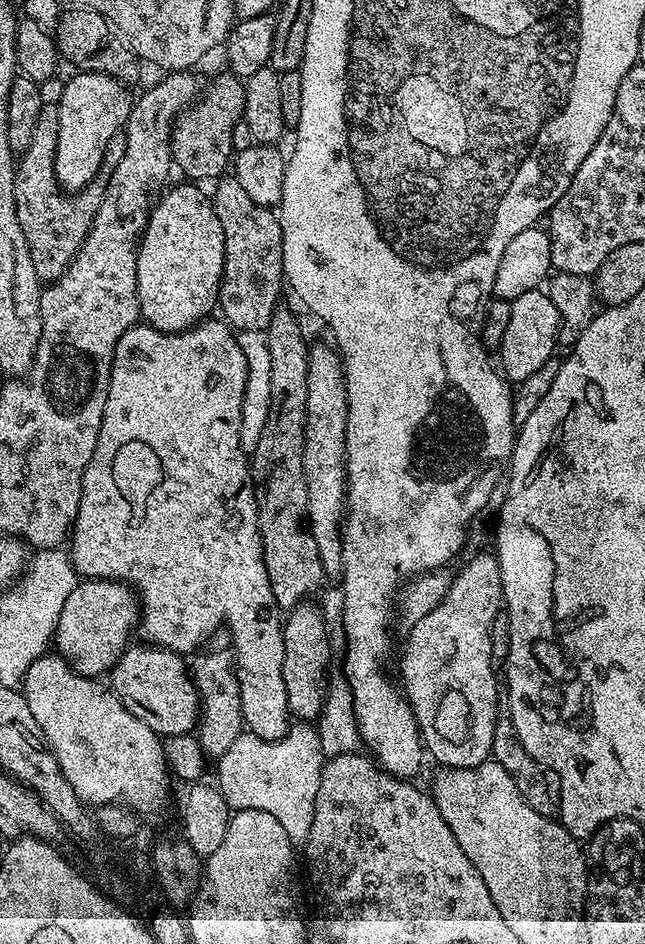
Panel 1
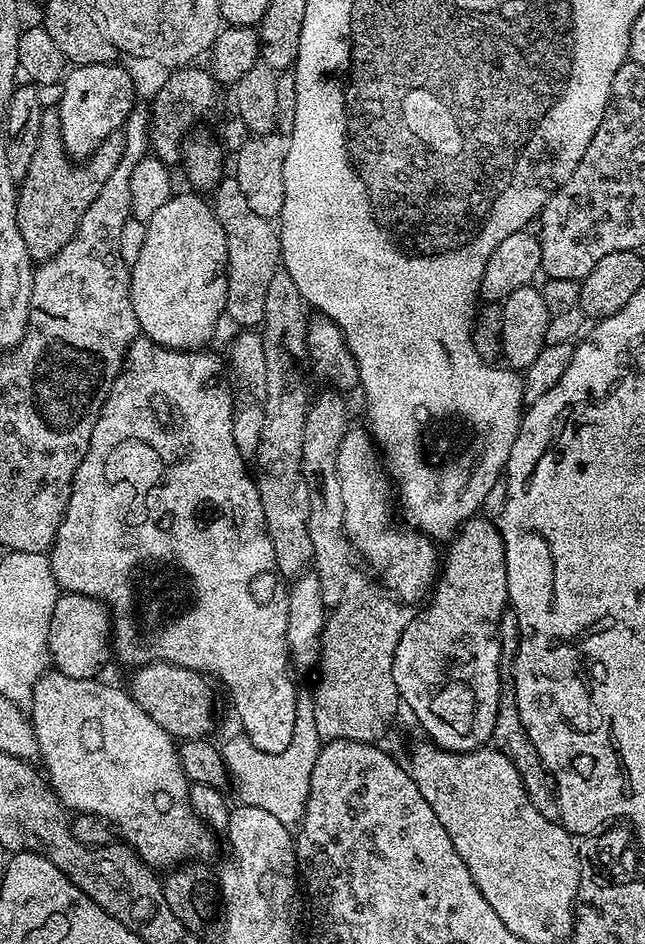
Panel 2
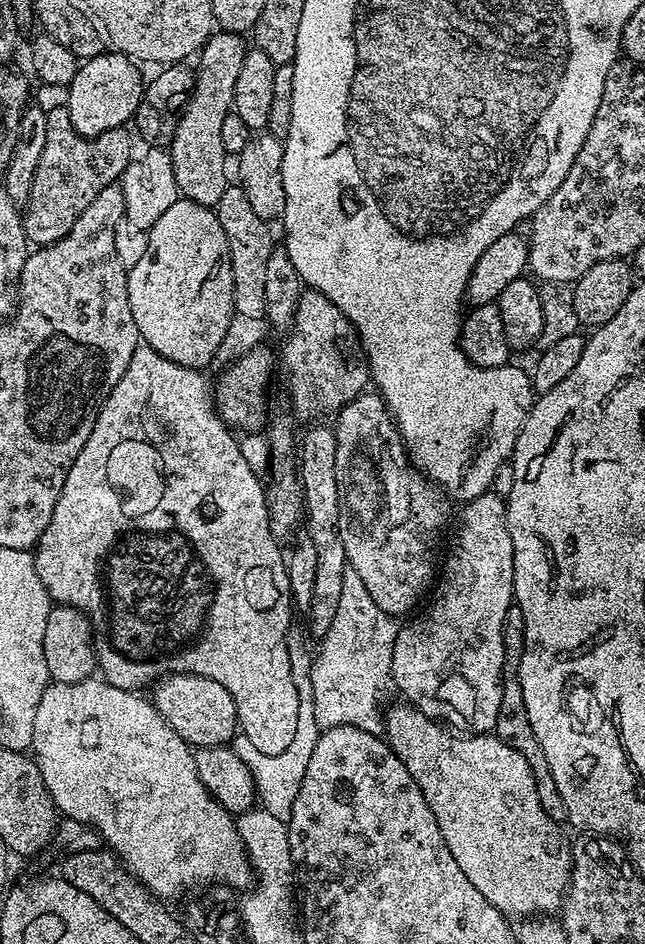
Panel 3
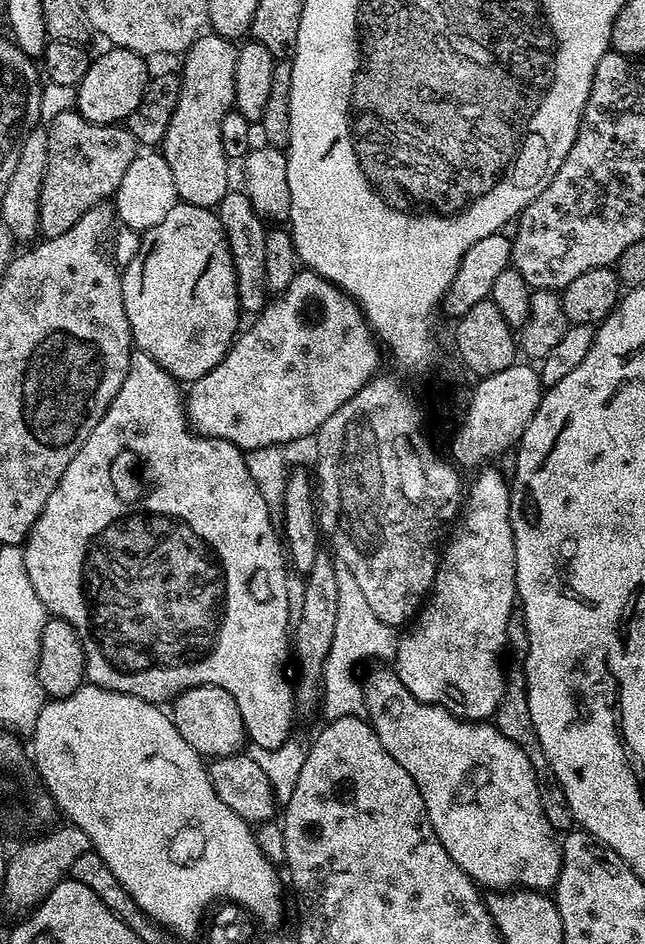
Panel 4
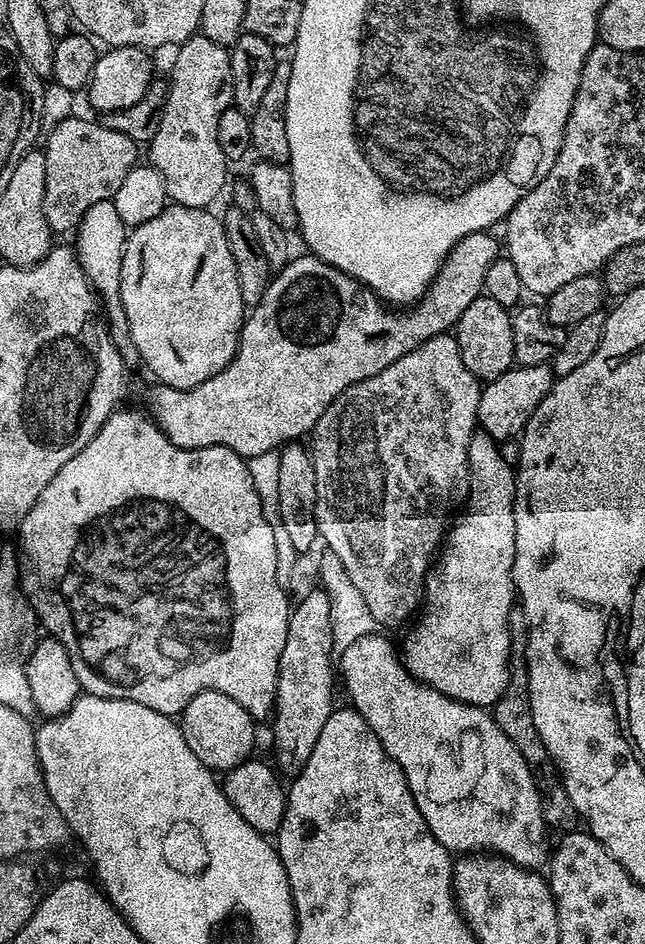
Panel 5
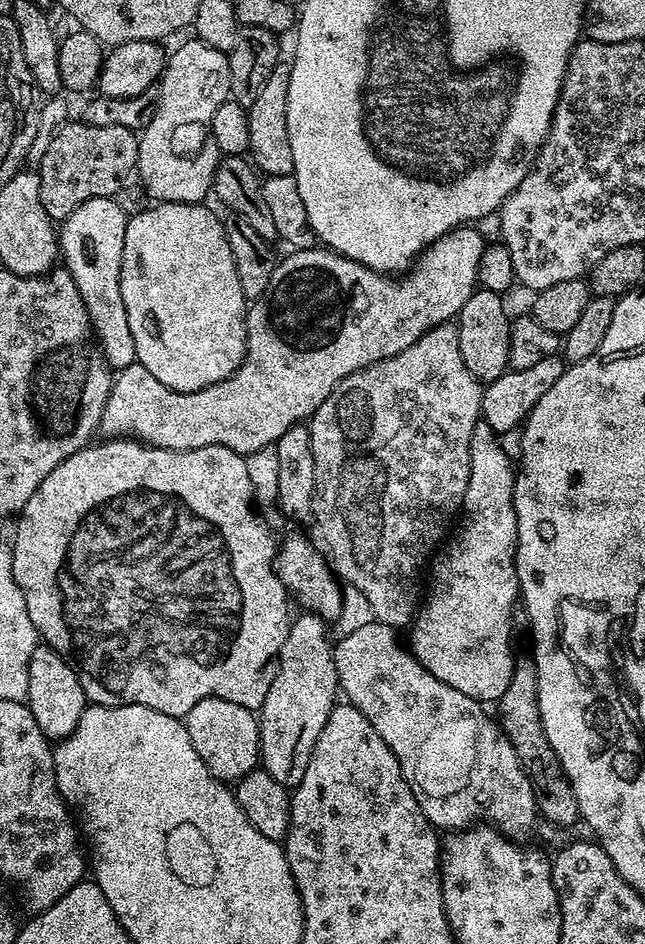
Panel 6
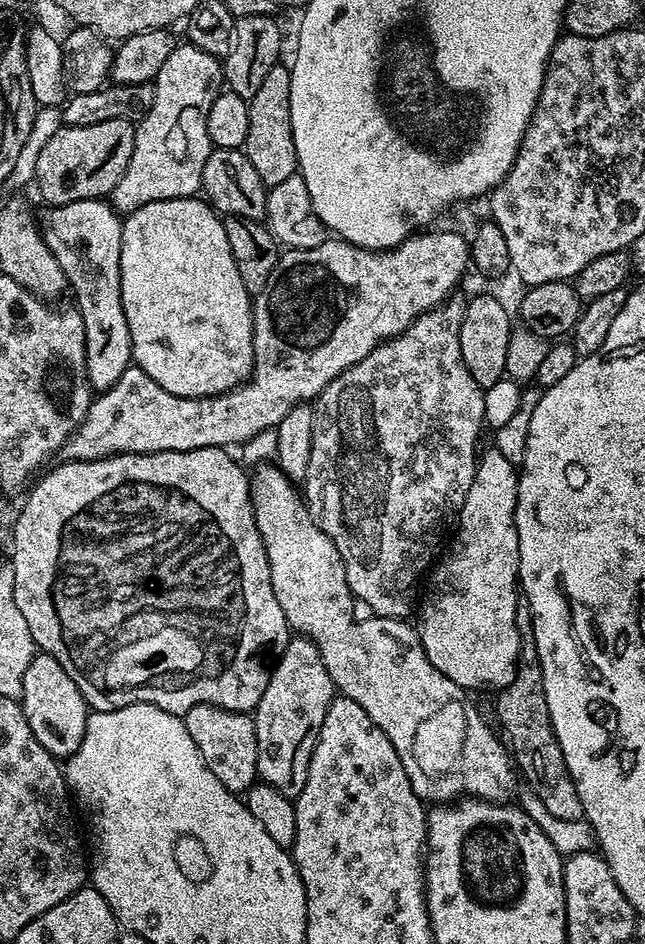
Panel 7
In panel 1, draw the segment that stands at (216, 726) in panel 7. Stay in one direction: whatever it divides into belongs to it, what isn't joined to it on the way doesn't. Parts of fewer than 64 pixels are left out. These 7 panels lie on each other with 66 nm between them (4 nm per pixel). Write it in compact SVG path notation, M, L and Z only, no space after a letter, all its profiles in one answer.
M129 646L120 655L119 662L116 663L110 673L111 691L116 693L122 706L126 706L126 710L130 710L130 714L134 714L134 718L146 722L146 726L150 726L150 730L154 730L161 738L192 732L197 727L197 721L200 718L201 698L195 688L195 682L192 680L192 673L185 657L179 652L171 652L165 648L139 647Z

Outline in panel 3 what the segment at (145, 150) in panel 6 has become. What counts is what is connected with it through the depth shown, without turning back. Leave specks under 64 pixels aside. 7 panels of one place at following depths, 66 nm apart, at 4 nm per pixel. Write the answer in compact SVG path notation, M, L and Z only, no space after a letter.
M213 31L198 53L200 65L194 68L192 94L174 130L170 145L174 178L179 195L202 206L212 208L230 186L230 164L222 146L222 121L233 111L232 99L242 58L246 51L245 37L238 32Z

